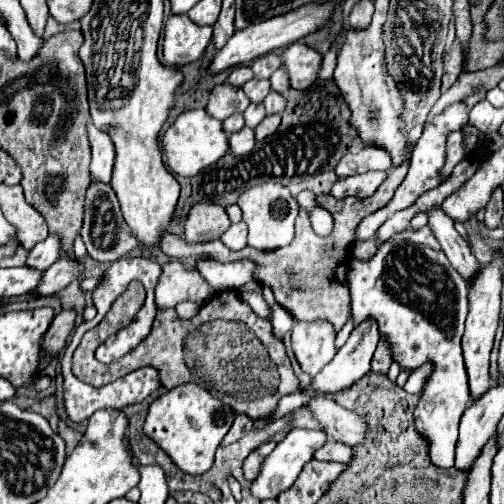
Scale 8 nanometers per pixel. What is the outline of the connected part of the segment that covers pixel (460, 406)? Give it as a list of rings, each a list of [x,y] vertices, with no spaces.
[[[408,227],[384,241],[372,257],[372,289],[352,289],[350,293],[354,325],[368,317],[376,317],[380,333],[388,337],[392,357],[402,369],[414,371],[422,363],[432,361],[434,371],[414,413],[416,429],[424,431],[424,437],[430,439],[432,463],[452,467],[458,423],[472,401],[460,349],[464,319],[468,315],[464,277],[444,257],[440,243],[428,227]]]

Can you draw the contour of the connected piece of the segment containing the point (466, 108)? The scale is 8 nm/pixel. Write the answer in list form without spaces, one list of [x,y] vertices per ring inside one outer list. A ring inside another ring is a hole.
[[[476,93],[474,97],[468,97],[468,99],[460,101],[460,103],[454,103],[454,105],[450,105],[444,113],[440,113],[440,115],[434,117],[434,121],[424,129],[422,137],[418,139],[418,143],[416,143],[416,147],[414,147],[414,153],[412,153],[410,171],[408,171],[406,179],[400,183],[400,187],[396,189],[392,201],[390,201],[388,205],[384,205],[382,209],[374,211],[372,215],[368,215],[368,217],[364,217],[364,219],[360,221],[360,225],[356,227],[356,239],[352,241],[352,245],[358,245],[360,241],[366,241],[366,239],[374,237],[376,229],[378,229],[388,217],[392,217],[392,215],[394,215],[396,211],[400,211],[400,209],[410,207],[424,191],[428,191],[428,189],[432,189],[432,187],[436,187],[436,185],[442,183],[442,179],[438,177],[438,169],[444,165],[444,143],[446,143],[446,135],[452,133],[452,131],[462,129],[462,125],[464,125],[466,119],[468,119],[470,109],[472,109],[478,101],[482,101],[482,99],[484,99],[484,93]]]

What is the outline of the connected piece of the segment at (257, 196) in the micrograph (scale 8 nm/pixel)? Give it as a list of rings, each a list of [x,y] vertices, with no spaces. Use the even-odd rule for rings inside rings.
[[[276,183],[256,185],[240,197],[238,207],[242,209],[244,223],[248,225],[248,245],[250,247],[262,249],[262,251],[272,251],[272,249],[280,249],[292,241],[294,219],[298,215],[298,203],[284,185],[276,185]],[[276,203],[278,203],[278,217],[272,213]]]

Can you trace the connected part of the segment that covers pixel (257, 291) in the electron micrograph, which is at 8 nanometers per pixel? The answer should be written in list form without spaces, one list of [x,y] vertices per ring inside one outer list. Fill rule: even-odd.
[[[250,283],[250,285],[246,285],[246,287],[240,287],[240,293],[242,293],[242,297],[244,297],[246,301],[250,301],[248,305],[252,305],[252,309],[254,309],[262,319],[270,321],[270,307],[268,307],[268,303],[264,301],[264,297],[262,297],[262,287],[260,287],[258,283]]]

